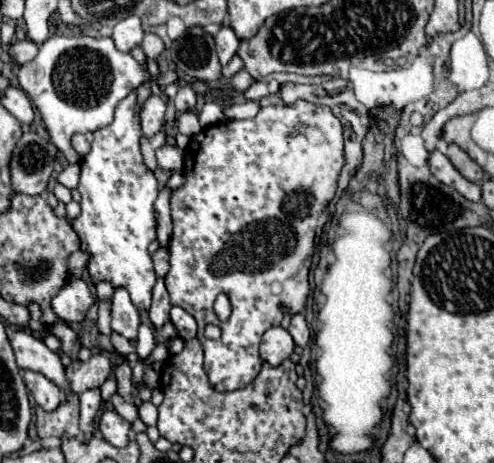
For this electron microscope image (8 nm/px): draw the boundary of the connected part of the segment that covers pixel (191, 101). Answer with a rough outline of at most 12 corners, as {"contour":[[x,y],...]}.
{"contour":[[182,85],[174,97],[178,113],[196,105],[196,91]]}

